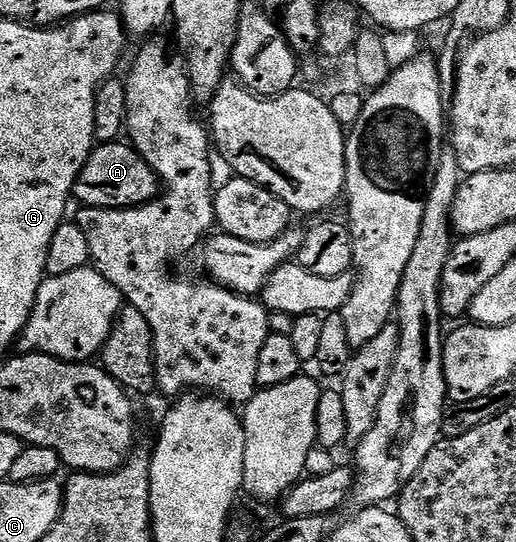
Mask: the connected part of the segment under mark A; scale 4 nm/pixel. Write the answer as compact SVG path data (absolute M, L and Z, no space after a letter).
M123 142L100 143L92 150L75 182L73 199L76 204L118 211L120 207L140 207L142 203L151 203L159 198L161 184L148 156L146 159L141 152Z

